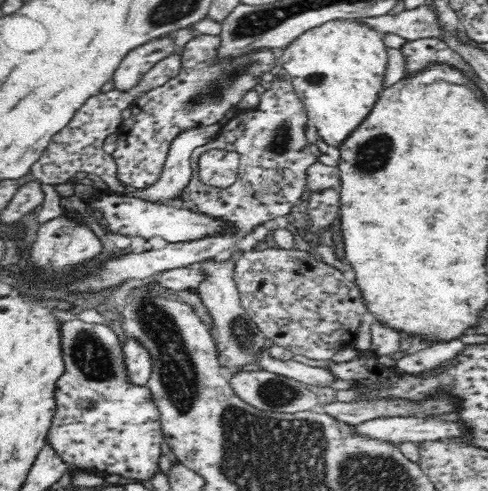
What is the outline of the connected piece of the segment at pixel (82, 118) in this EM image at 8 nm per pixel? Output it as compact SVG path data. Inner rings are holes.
M177 48L177 52L170 56L160 59L147 74L141 77L135 88L129 92L118 92L111 90L106 94L98 94L89 98L83 106L73 115L73 118L57 134L51 137L51 142L43 150L42 157L37 160L29 170L35 176L38 182L43 184L63 184L67 183L77 172L87 172L87 174L96 174L107 185L109 191L129 194L132 188L123 184L117 178L117 166L111 154L103 151L103 140L113 134L122 123L121 112L125 108L130 108L132 103L136 102L137 97L144 95L152 89L157 89L175 78L183 66L183 50Z

